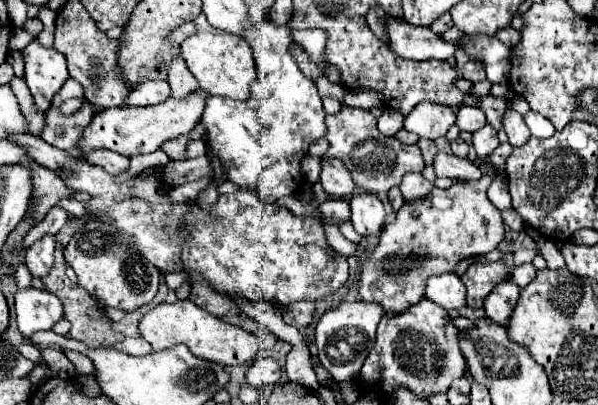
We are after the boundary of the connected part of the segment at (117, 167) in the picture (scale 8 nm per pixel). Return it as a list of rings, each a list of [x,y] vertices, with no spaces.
[[[102,149],[90,151],[90,153],[86,155],[86,161],[100,165],[100,167],[104,167],[108,173],[114,173],[114,175],[126,171],[126,167],[128,167],[128,159],[126,159],[124,155],[118,155],[118,153],[108,151],[108,149],[104,149],[104,151],[102,151]]]

